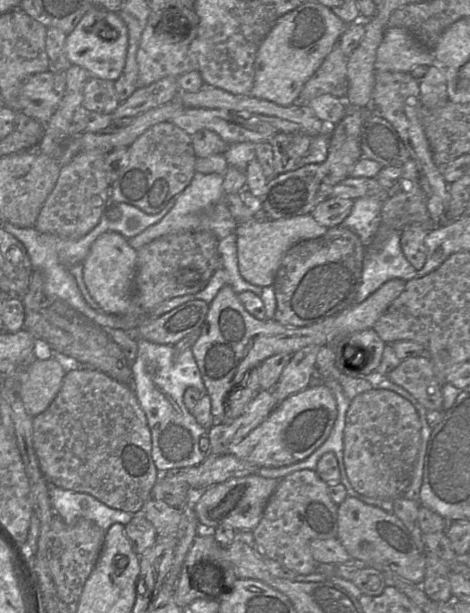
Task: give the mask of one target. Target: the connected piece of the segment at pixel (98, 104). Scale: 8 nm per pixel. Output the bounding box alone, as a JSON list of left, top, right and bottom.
[81,76,118,114]

